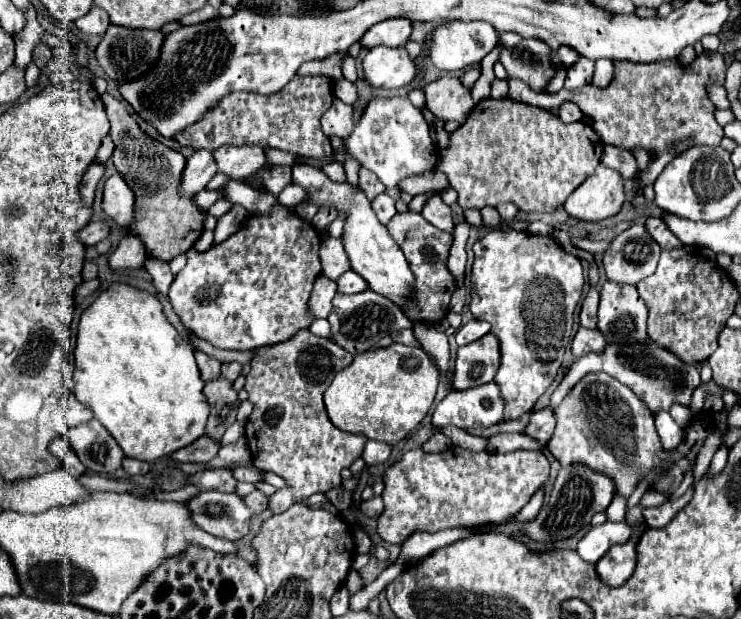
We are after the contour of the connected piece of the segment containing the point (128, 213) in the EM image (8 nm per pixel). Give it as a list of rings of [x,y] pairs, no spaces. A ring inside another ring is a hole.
[[[111,175],[105,185],[103,185],[103,213],[115,221],[117,225],[125,227],[129,223],[133,223],[133,191],[129,191],[127,183],[123,181],[121,175]]]

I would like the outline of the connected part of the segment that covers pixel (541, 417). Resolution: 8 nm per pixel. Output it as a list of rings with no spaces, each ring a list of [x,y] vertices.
[[[541,409],[541,411],[531,413],[529,423],[523,429],[523,433],[535,439],[539,445],[547,445],[549,435],[553,433],[553,427],[555,427],[555,419],[553,419],[551,409]]]

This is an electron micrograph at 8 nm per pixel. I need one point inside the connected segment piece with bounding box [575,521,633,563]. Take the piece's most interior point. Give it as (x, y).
(599, 538)

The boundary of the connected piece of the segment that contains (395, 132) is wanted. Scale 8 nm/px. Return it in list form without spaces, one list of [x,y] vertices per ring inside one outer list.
[[[407,97],[373,99],[361,115],[353,135],[345,139],[345,153],[371,169],[387,189],[397,187],[403,177],[421,175],[437,165],[437,147],[429,137],[429,125]]]

